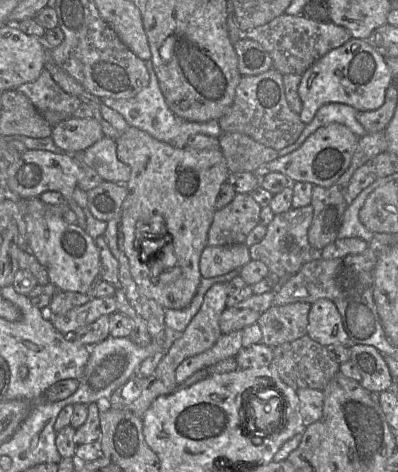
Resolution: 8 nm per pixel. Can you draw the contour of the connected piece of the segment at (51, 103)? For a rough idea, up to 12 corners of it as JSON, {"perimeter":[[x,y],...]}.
{"perimeter":[[45,68],[16,91],[39,112],[71,117],[82,103],[66,93]]}

